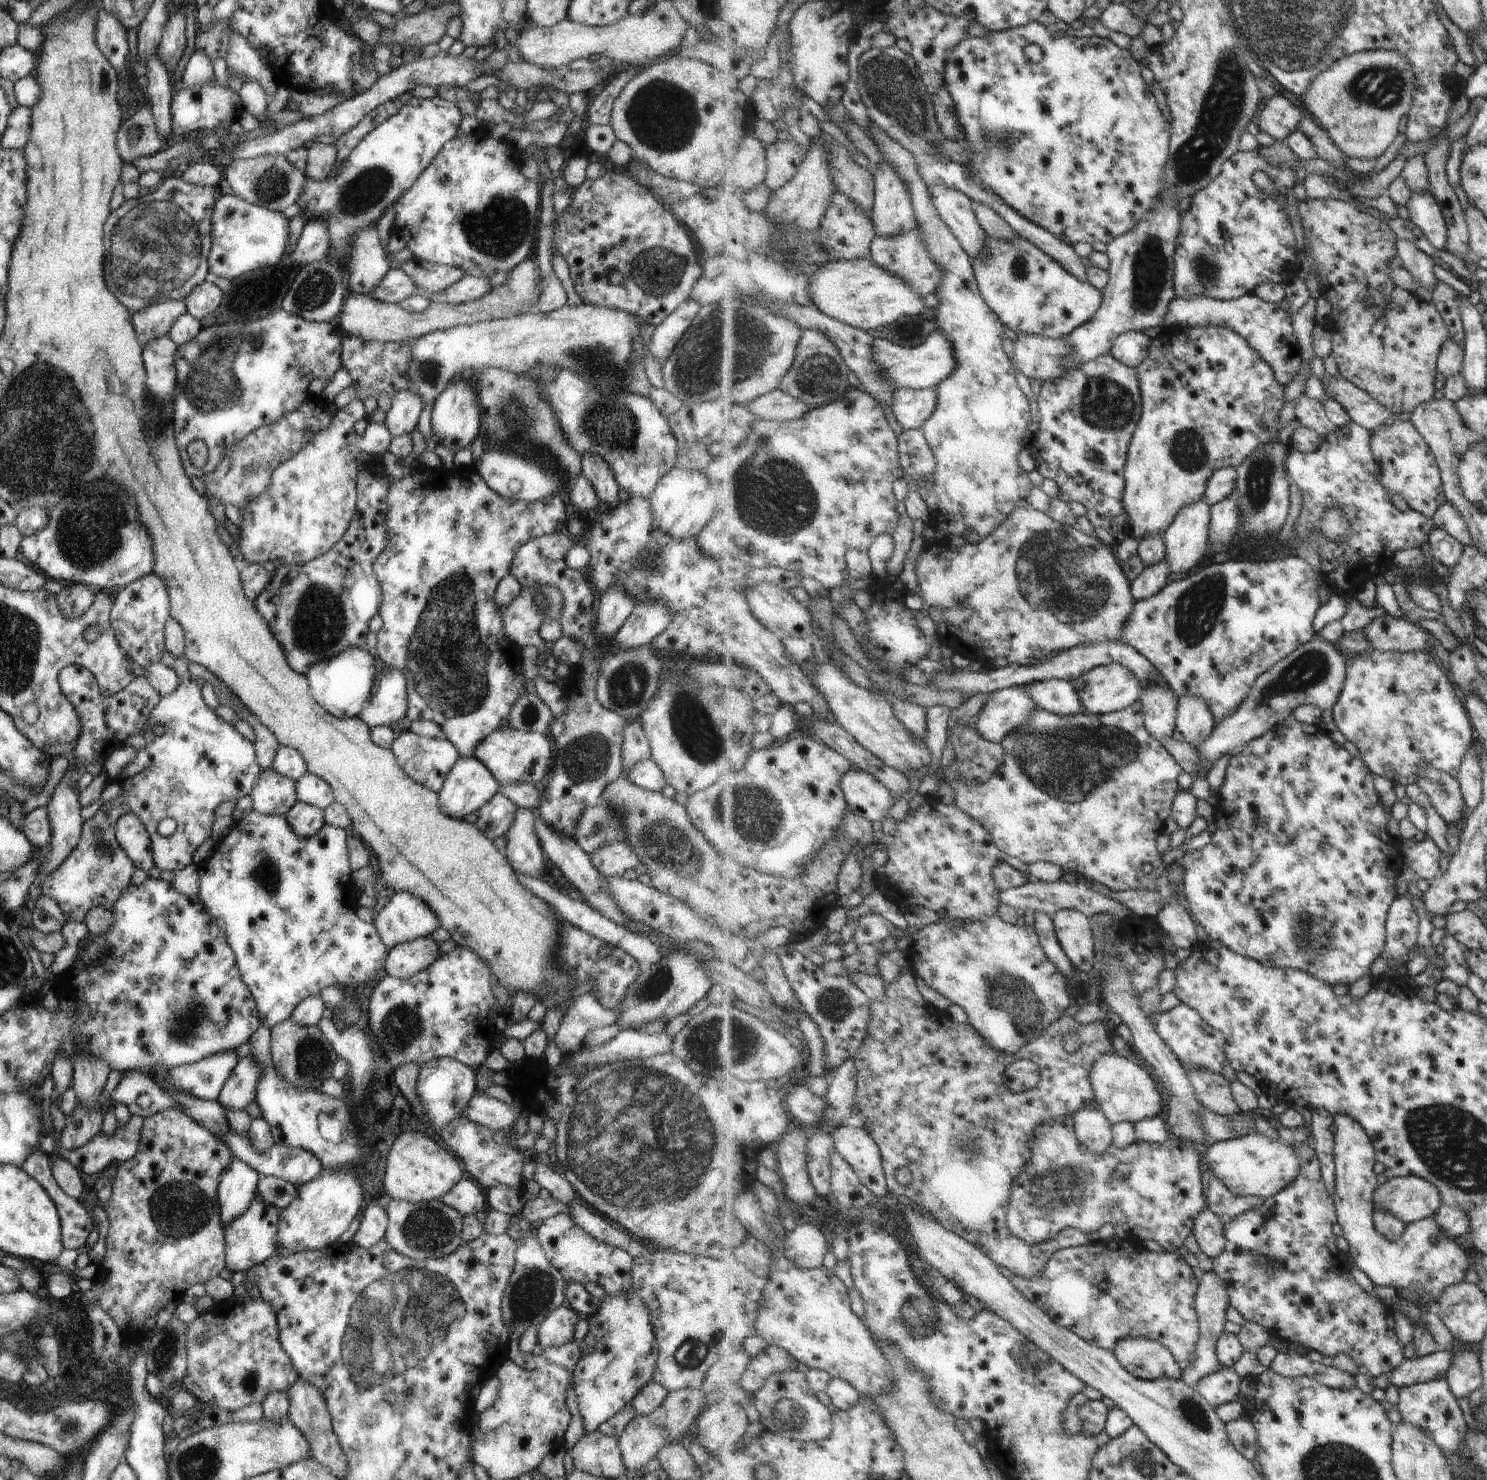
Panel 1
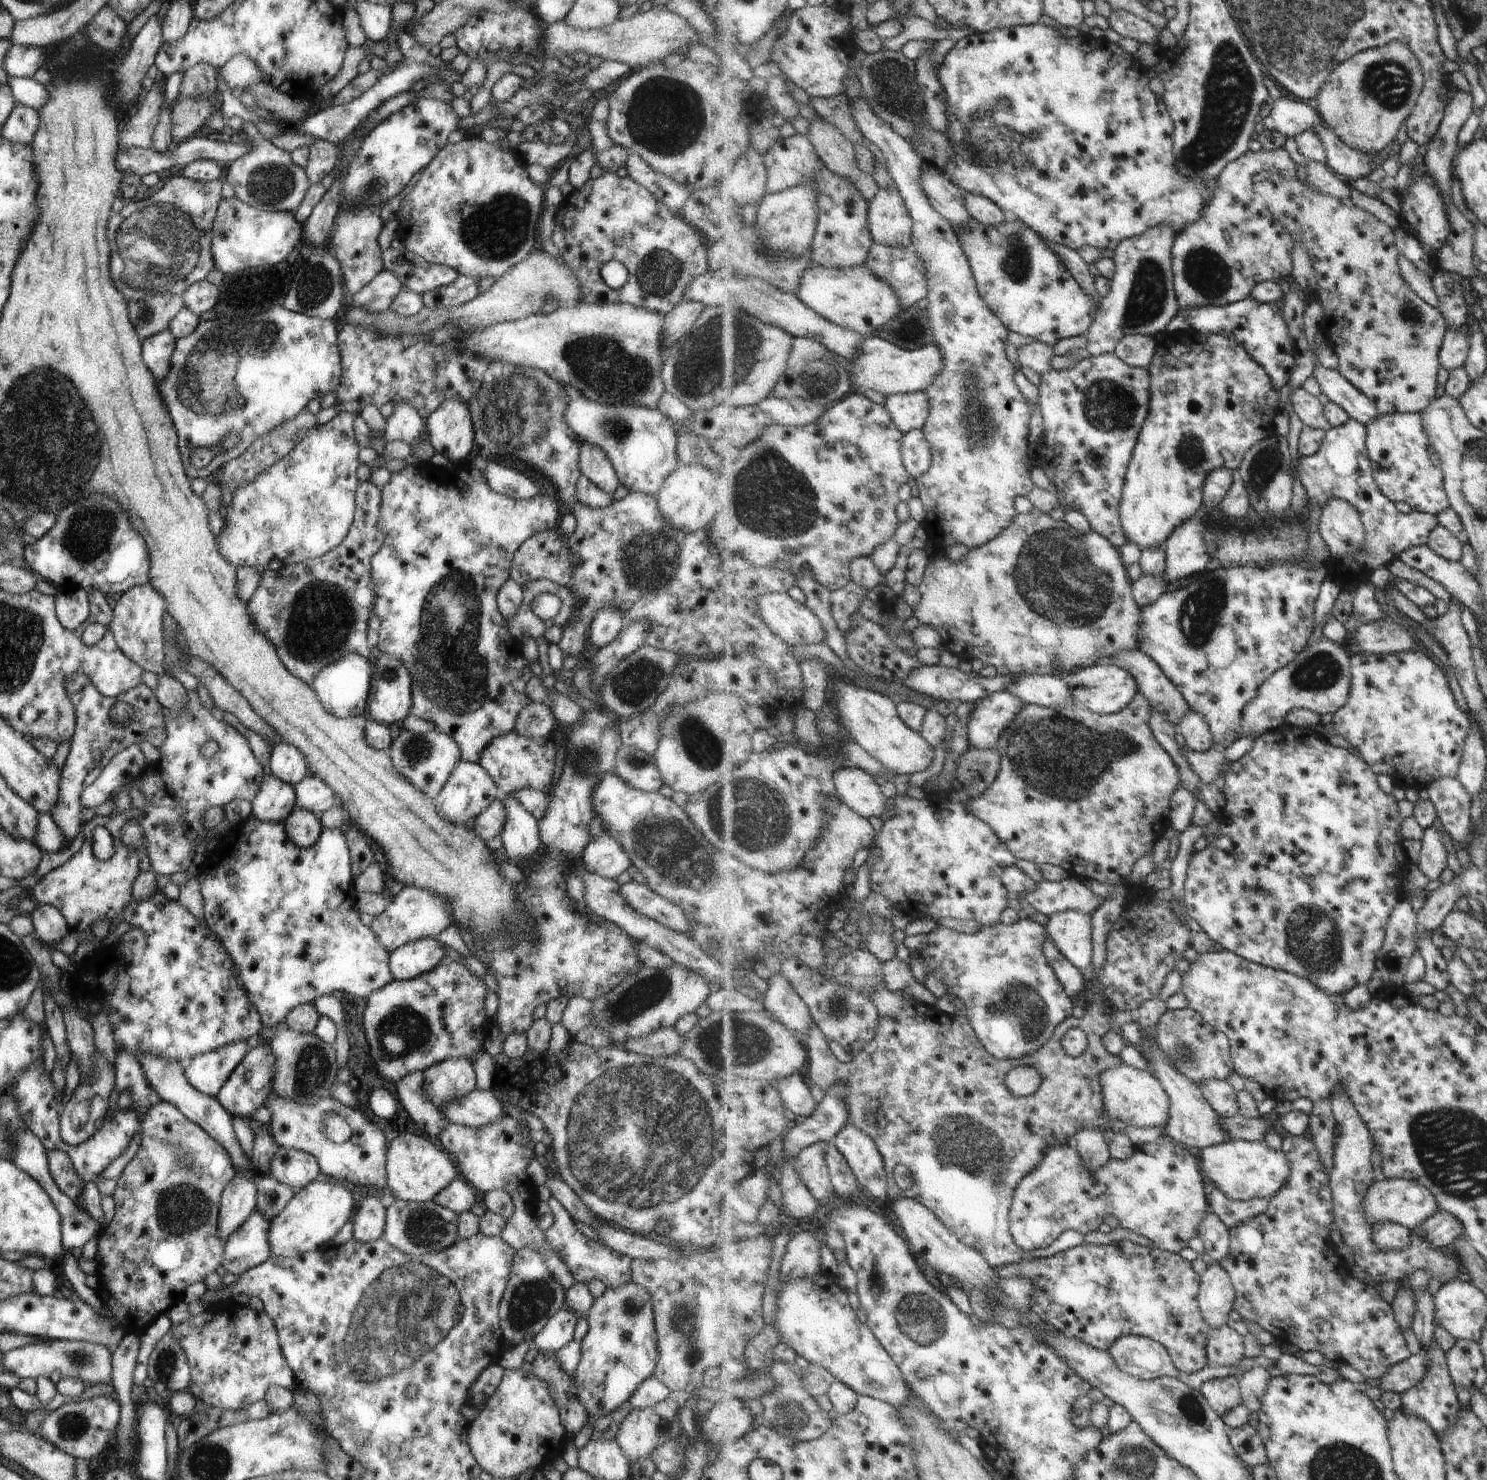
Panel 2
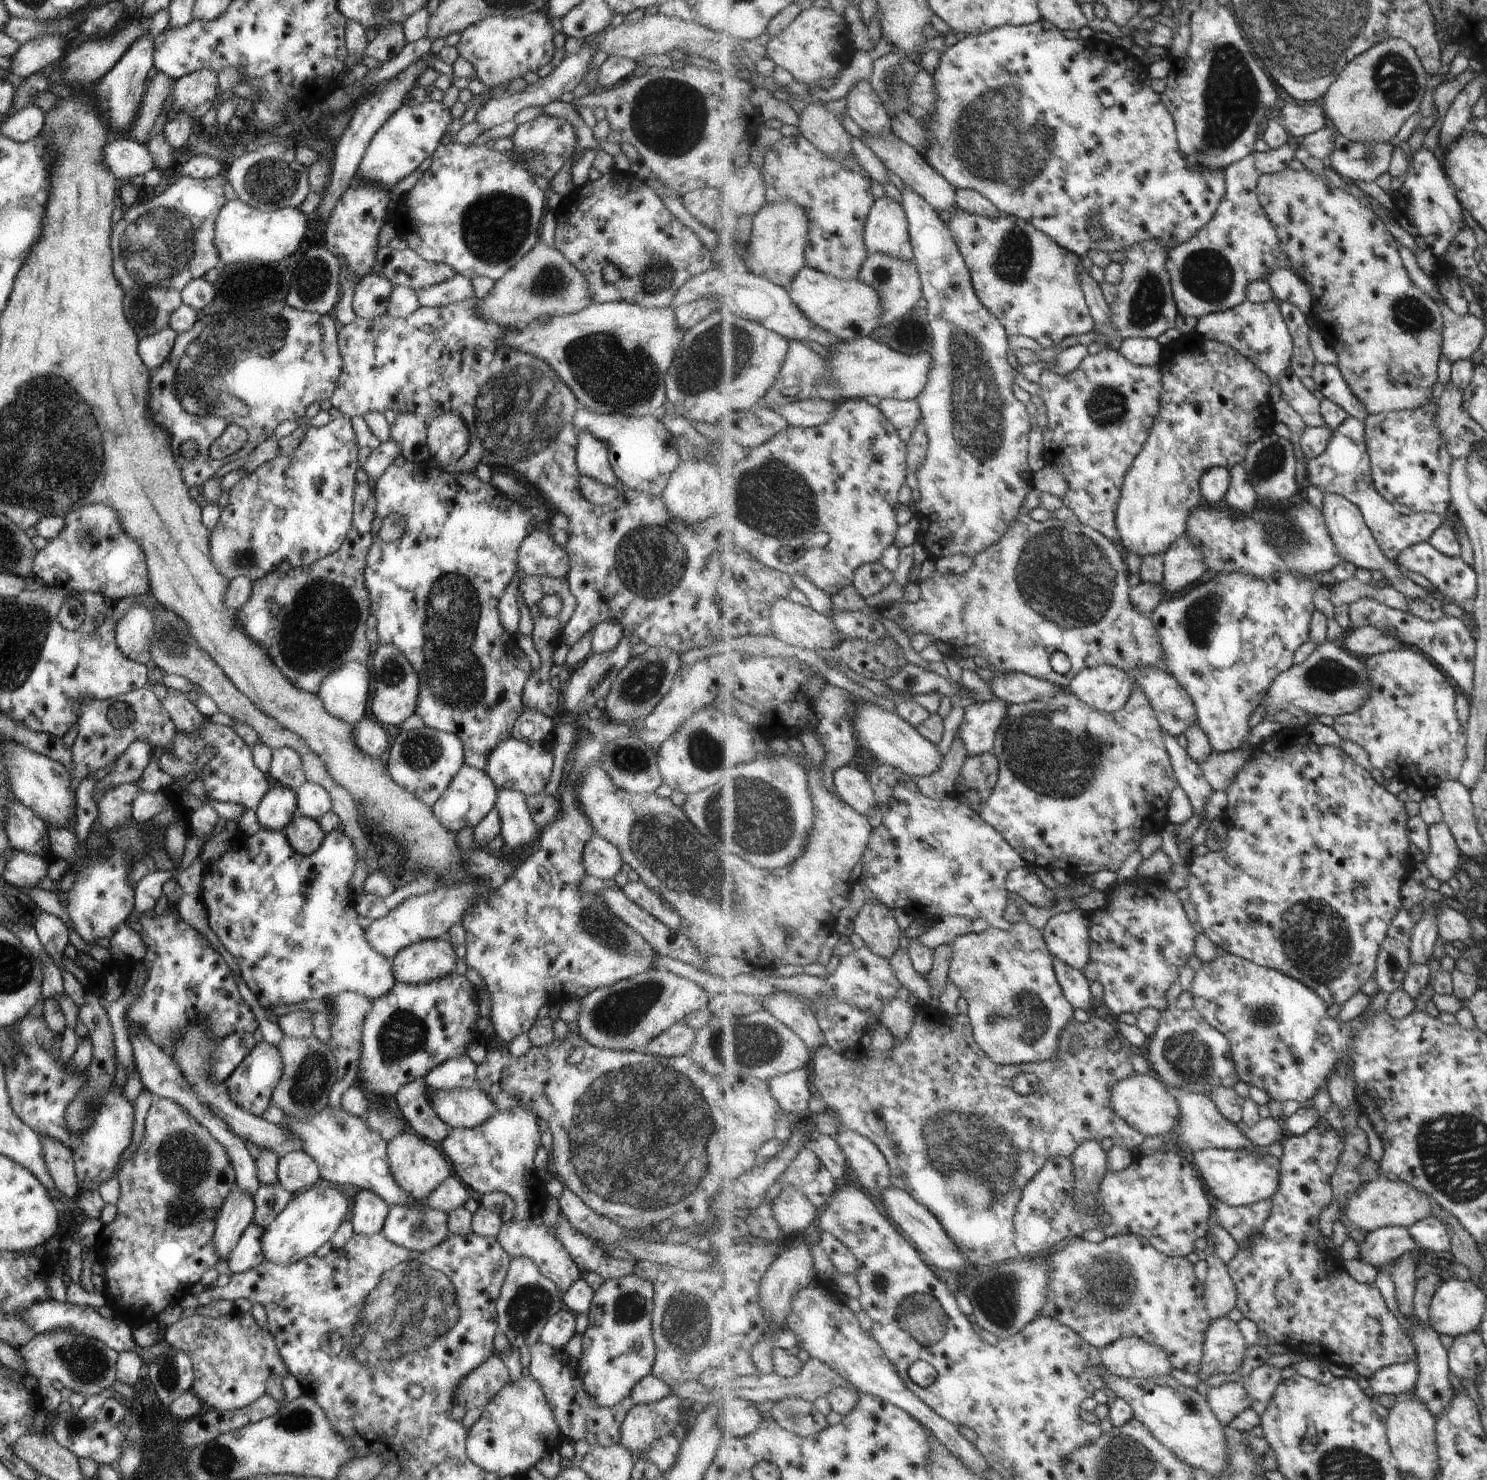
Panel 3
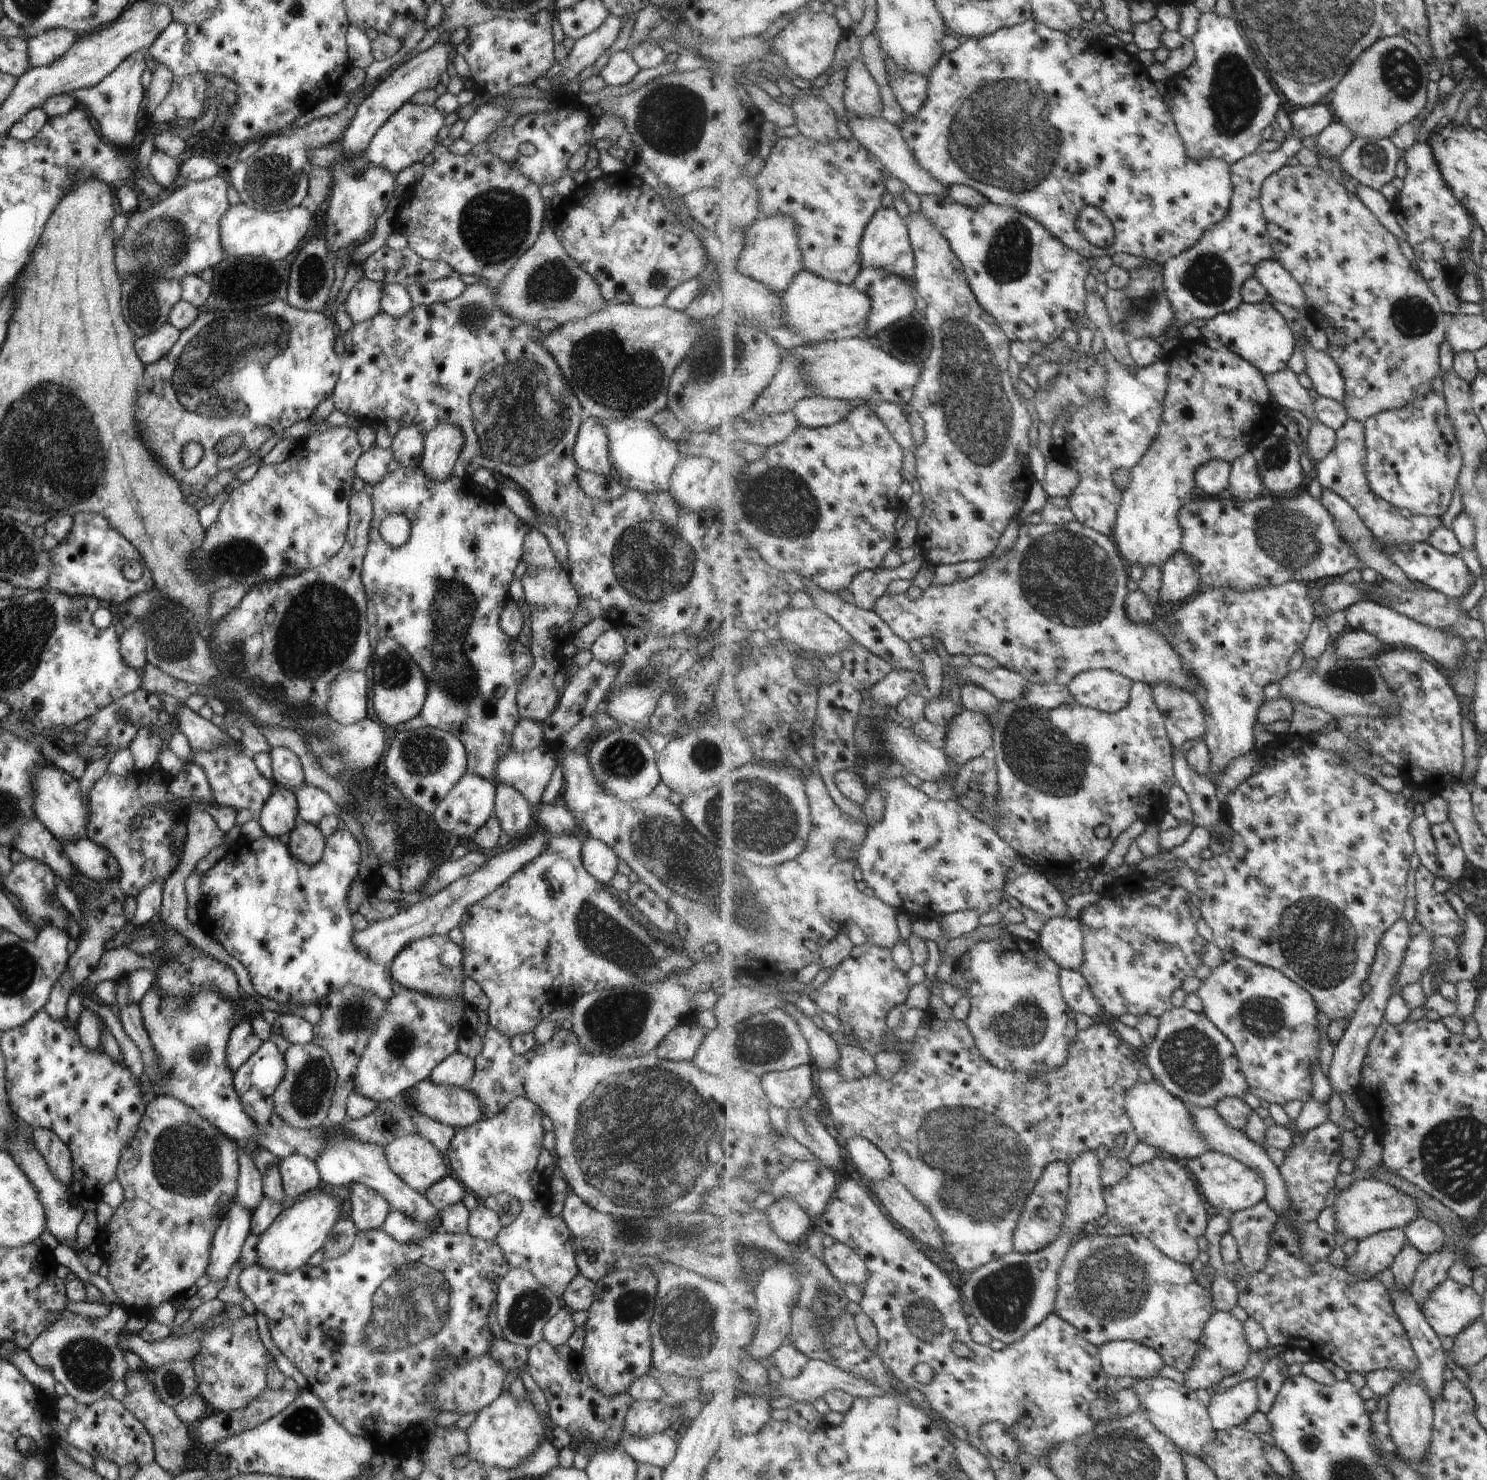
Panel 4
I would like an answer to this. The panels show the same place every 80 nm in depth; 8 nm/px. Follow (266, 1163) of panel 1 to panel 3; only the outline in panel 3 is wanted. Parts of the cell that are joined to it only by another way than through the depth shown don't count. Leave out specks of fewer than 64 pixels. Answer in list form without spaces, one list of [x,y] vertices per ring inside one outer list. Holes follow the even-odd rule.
[[[289,1151],[278,1158],[278,1184],[291,1194],[307,1189],[318,1177],[317,1163],[303,1151]]]

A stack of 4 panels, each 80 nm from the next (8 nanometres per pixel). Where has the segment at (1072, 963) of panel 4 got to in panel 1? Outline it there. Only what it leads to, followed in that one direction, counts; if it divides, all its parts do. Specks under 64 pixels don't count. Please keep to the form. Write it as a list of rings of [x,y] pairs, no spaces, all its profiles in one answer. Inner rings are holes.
[[[1073,909],[1060,910],[1052,919],[1057,938],[1078,972],[1083,976],[1091,973],[1095,966],[1092,920],[1085,913]]]

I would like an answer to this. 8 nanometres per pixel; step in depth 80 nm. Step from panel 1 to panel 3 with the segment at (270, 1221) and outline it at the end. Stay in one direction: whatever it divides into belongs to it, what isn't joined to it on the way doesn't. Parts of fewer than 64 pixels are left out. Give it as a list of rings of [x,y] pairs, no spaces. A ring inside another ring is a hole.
[[[249,1223],[237,1239],[235,1246],[223,1258],[232,1273],[238,1273],[264,1261],[261,1252],[263,1229],[255,1223]]]

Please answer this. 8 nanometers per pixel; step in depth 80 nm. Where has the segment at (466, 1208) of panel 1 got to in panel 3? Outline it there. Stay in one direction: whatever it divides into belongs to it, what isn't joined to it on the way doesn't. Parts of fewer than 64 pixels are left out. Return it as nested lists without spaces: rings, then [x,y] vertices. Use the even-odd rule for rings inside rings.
[[[448,1176],[438,1184],[425,1198],[425,1204],[432,1209],[447,1212],[452,1208],[463,1205],[468,1199],[467,1188],[461,1180]]]

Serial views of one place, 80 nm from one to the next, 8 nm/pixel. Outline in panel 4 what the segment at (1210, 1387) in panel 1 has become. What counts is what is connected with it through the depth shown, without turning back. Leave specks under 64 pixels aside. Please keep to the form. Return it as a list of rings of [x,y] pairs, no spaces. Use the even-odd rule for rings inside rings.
[[[1247,1379],[1237,1383],[1234,1387],[1226,1389],[1223,1393],[1212,1394],[1208,1411],[1215,1425],[1215,1430],[1224,1431],[1244,1425],[1251,1416],[1260,1410],[1259,1403],[1257,1381],[1255,1379]]]

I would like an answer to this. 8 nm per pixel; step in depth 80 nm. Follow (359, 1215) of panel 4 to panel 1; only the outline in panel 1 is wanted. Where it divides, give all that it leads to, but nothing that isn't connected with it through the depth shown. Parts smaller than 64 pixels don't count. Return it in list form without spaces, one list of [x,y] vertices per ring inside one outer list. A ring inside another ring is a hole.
[[[375,1200],[369,1202],[360,1214],[358,1227],[351,1241],[363,1248],[373,1246],[379,1239],[384,1238],[387,1221],[388,1218],[383,1208]]]

